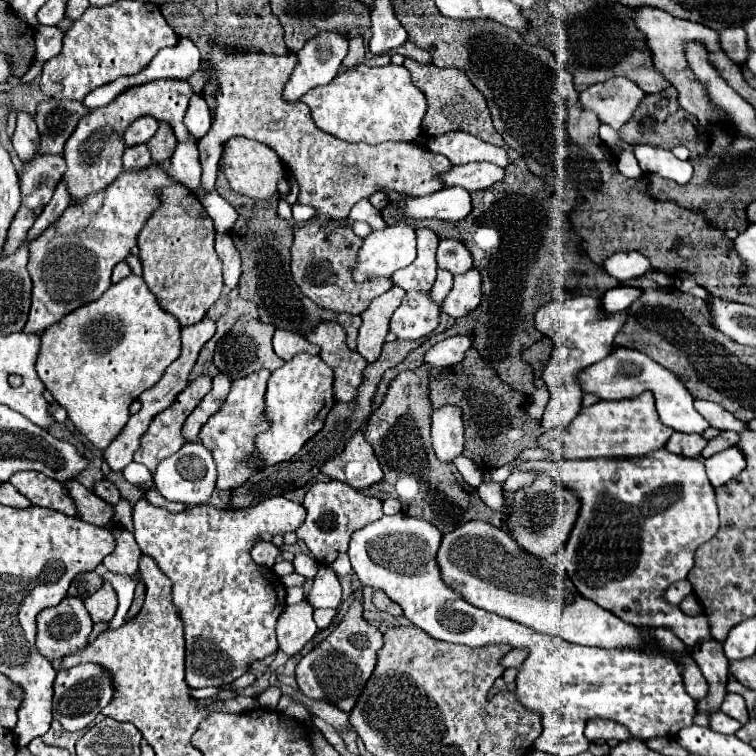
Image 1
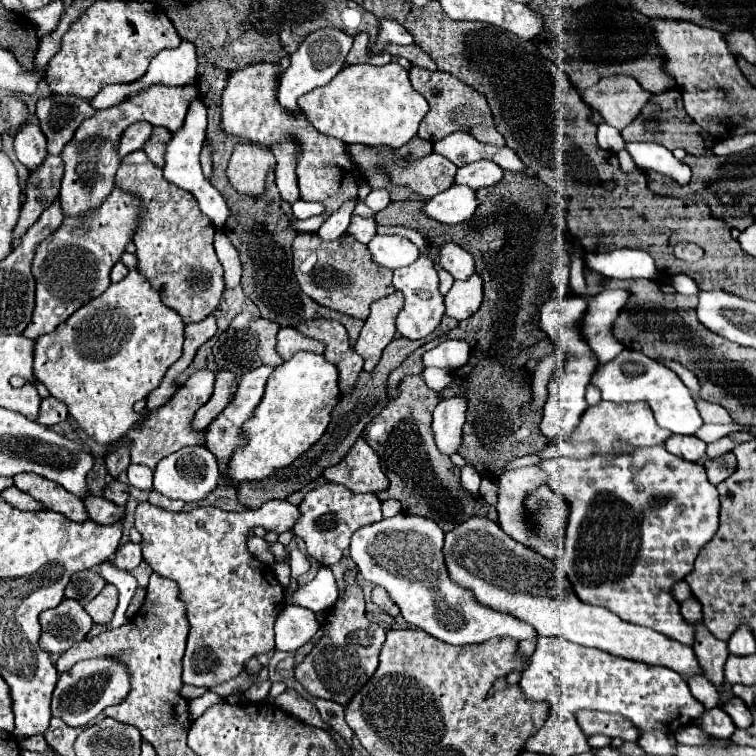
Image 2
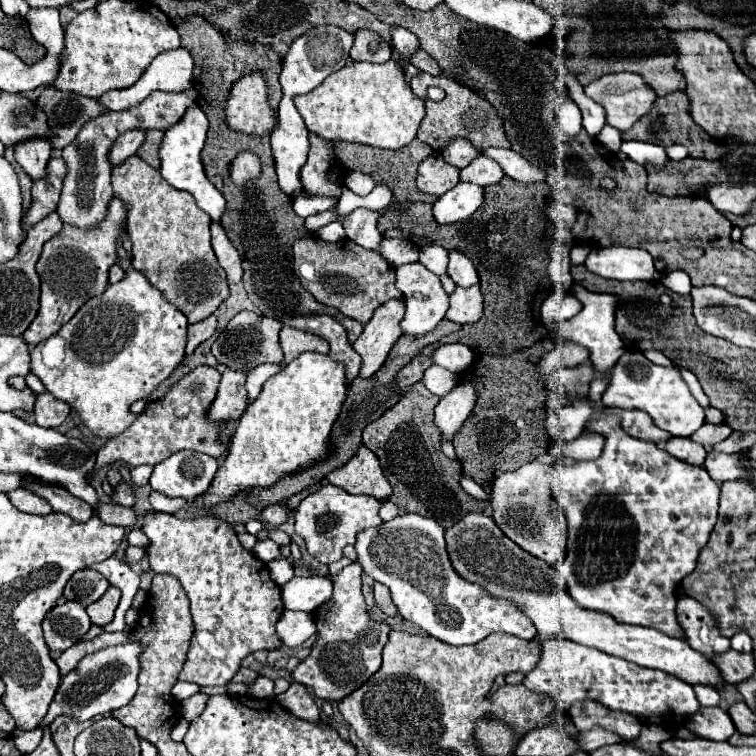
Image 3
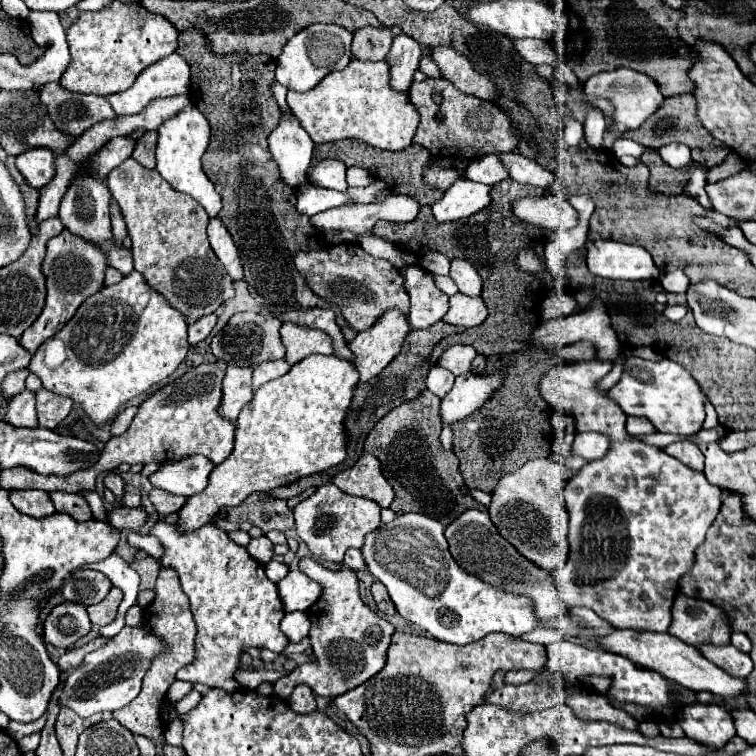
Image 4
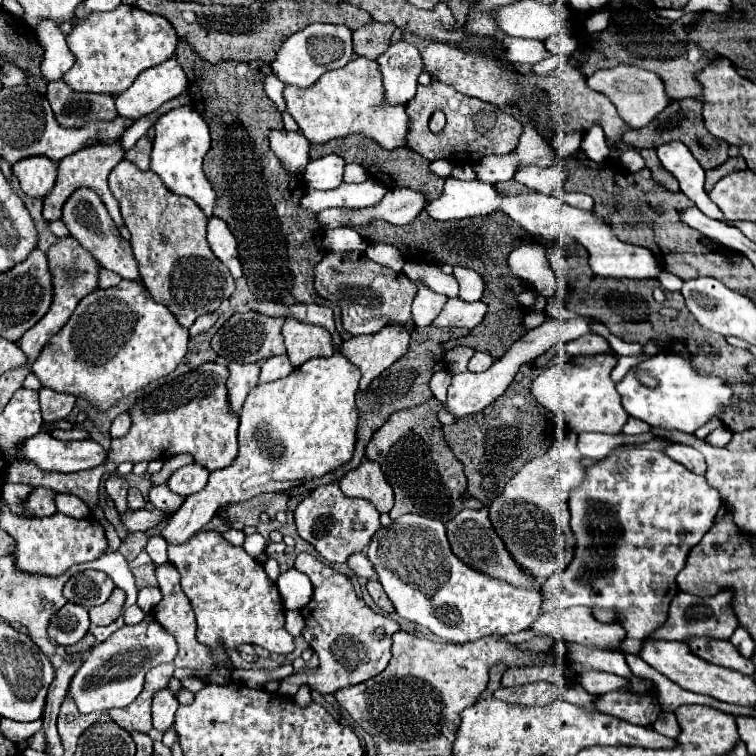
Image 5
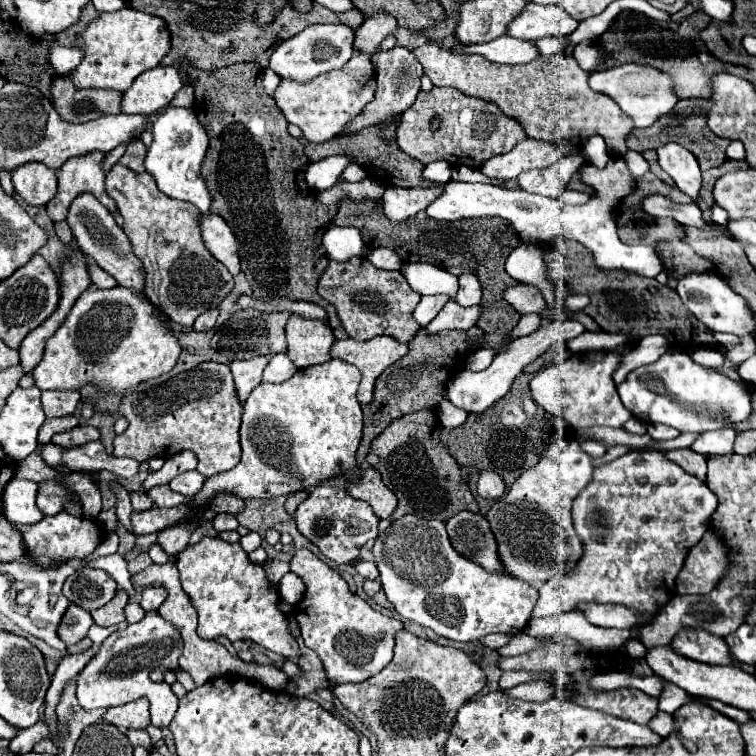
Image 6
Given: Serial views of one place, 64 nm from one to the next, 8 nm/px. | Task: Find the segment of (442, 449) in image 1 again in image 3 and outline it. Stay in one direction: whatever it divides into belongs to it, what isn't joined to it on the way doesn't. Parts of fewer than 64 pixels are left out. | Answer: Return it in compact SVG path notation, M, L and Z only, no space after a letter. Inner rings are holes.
M460 384L444 398L440 398L434 412L434 424L440 430L442 440L448 442L454 440L454 434L460 430L460 426L472 412L474 402L476 402L476 390L472 384Z

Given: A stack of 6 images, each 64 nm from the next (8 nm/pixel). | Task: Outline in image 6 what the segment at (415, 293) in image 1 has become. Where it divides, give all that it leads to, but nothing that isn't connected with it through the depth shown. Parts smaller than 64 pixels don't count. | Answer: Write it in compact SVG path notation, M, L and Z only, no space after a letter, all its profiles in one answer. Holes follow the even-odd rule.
M440 294L440 296L422 296L422 302L416 306L414 310L414 318L420 326L428 326L428 322L444 308L444 304L448 302L450 298L446 294Z

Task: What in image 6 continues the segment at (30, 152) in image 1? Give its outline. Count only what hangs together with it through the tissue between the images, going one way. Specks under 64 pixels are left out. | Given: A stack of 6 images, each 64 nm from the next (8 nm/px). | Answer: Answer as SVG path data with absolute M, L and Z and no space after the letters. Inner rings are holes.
M40 162L18 166L12 172L14 190L32 206L46 206L56 194L56 172Z

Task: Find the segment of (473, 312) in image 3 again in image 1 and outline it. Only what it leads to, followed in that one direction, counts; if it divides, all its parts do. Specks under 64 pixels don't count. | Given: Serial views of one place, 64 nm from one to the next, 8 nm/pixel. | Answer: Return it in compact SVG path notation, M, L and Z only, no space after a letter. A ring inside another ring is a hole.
M468 270L464 274L456 274L454 276L454 288L448 294L448 298L442 304L442 310L452 316L452 318L460 318L466 316L468 312L472 312L478 304L480 304L480 272Z

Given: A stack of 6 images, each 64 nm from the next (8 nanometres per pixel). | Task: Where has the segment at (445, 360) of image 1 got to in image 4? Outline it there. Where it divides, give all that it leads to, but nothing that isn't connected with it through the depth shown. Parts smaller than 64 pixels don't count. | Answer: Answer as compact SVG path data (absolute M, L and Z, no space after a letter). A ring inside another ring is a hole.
M450 346L448 350L444 350L444 354L438 358L438 364L444 366L446 370L450 370L452 374L460 376L470 372L470 364L476 358L476 350L472 346Z

